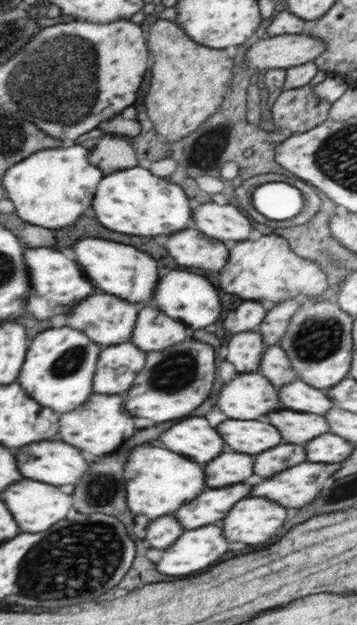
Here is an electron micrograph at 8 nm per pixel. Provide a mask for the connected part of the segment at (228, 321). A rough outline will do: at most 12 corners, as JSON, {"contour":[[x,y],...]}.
{"contour":[[240,299],[228,309],[223,328],[230,334],[256,331],[265,317],[257,301]]}

